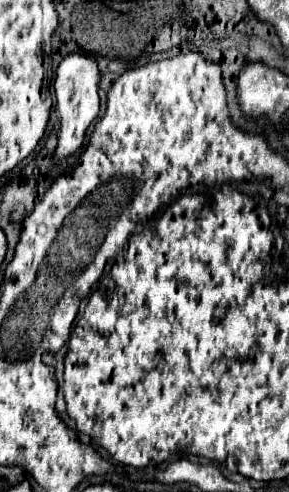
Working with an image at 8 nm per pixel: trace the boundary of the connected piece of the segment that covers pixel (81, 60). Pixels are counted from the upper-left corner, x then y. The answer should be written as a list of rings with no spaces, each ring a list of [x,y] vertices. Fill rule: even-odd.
[[[83,53],[67,55],[55,77],[55,93],[57,93],[57,111],[61,115],[61,131],[59,131],[59,147],[55,153],[55,161],[69,157],[83,145],[85,131],[89,125],[99,117],[99,95],[97,95],[97,83],[99,83],[99,67],[93,57]]]

